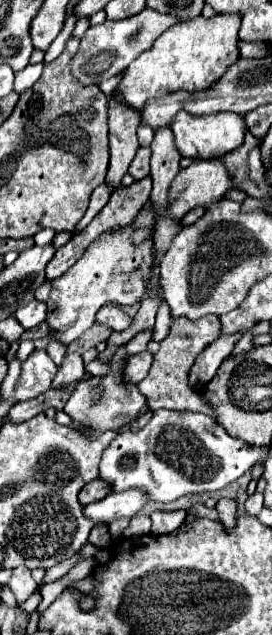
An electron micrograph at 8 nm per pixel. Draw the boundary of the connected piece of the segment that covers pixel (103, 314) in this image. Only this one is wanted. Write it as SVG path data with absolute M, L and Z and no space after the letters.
M103 306L95 314L95 322L105 324L105 326L119 332L119 330L125 330L131 324L131 318L119 306Z

